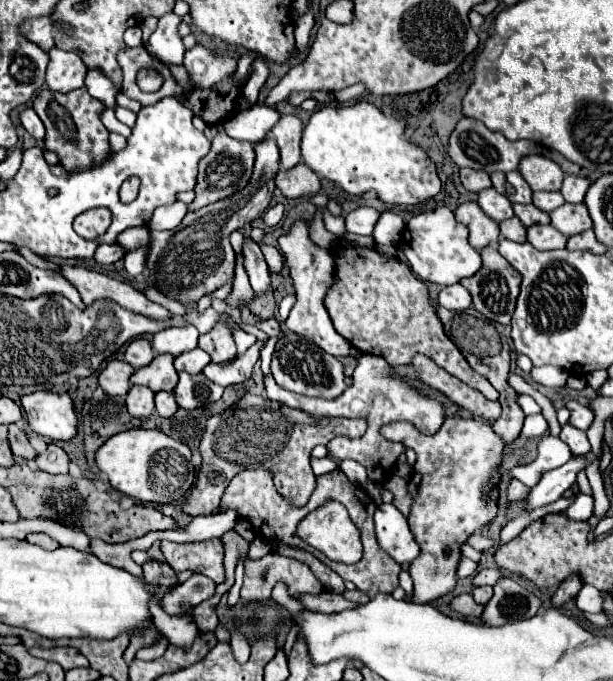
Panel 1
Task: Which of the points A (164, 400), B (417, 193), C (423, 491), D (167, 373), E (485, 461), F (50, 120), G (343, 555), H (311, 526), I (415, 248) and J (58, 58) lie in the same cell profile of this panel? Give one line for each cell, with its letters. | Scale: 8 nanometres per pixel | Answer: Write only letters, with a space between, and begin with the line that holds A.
A
B
C E
D
F
G H
I
J

